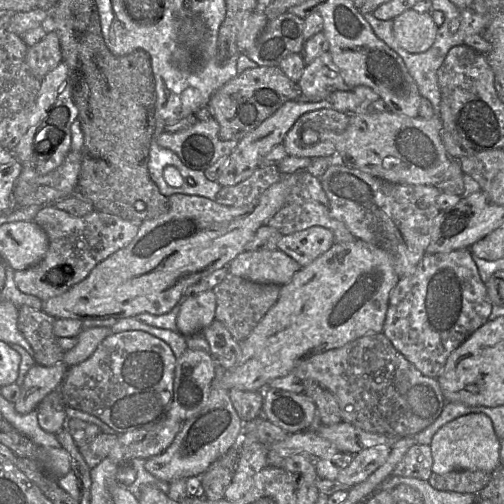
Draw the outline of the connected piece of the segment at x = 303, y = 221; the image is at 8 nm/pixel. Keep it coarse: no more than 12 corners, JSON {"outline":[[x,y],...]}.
{"outline":[[307,170],[267,222],[283,236],[319,226],[336,244],[357,240],[331,217],[320,177]]}

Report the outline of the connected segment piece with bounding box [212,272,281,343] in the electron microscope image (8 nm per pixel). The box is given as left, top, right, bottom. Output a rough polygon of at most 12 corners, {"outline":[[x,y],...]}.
{"outline":[[227,273],[215,319],[236,342],[275,305],[281,286]]}

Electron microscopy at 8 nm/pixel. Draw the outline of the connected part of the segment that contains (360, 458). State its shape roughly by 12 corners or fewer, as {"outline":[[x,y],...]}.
{"outline":[[391,447],[360,451],[336,480],[350,488],[385,463]]}

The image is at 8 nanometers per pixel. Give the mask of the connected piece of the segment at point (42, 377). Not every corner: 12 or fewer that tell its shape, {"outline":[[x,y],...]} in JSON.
{"outline":[[63,362],[34,364],[14,403],[20,414],[36,410],[61,386]]}

